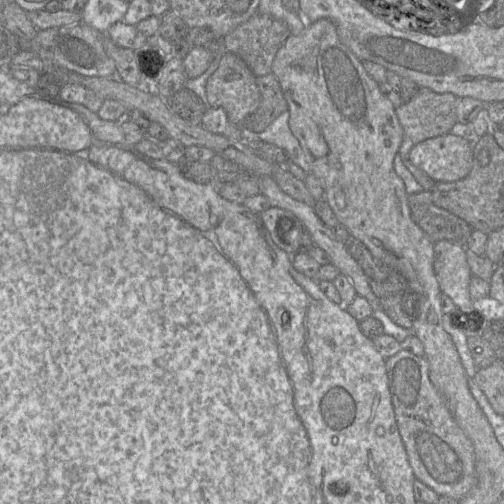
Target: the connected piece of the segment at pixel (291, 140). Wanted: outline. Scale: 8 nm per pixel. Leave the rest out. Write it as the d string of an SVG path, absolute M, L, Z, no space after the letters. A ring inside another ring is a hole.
M288 110L280 114L263 132L252 132L241 128L241 133L244 142L262 140L284 149L289 156L289 161L298 165L306 173L310 172L310 166L306 162L300 143L289 128Z

